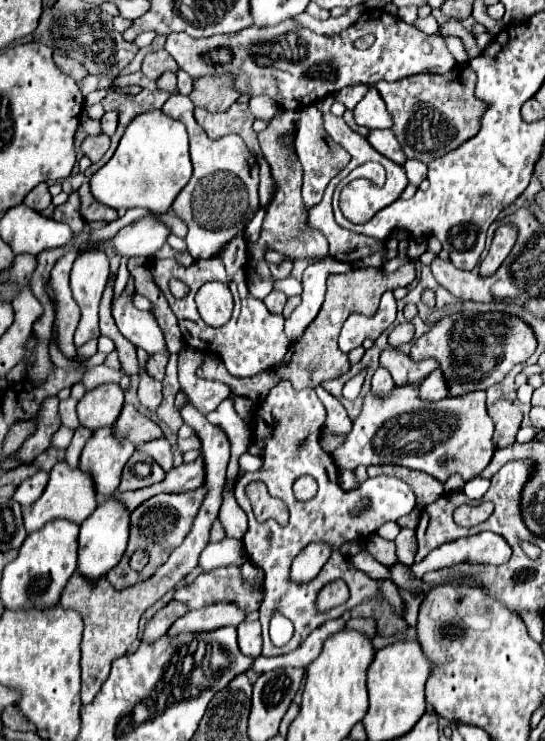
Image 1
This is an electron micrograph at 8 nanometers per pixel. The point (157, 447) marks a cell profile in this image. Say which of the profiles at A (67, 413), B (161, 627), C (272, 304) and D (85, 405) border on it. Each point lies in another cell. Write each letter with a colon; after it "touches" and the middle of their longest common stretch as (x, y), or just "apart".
A: apart
B: apart
C: apart
D: apart

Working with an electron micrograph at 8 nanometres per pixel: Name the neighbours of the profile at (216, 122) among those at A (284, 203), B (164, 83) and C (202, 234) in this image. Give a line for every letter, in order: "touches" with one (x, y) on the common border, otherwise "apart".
A: touches (259, 145)
B: apart
C: touches (223, 135)

